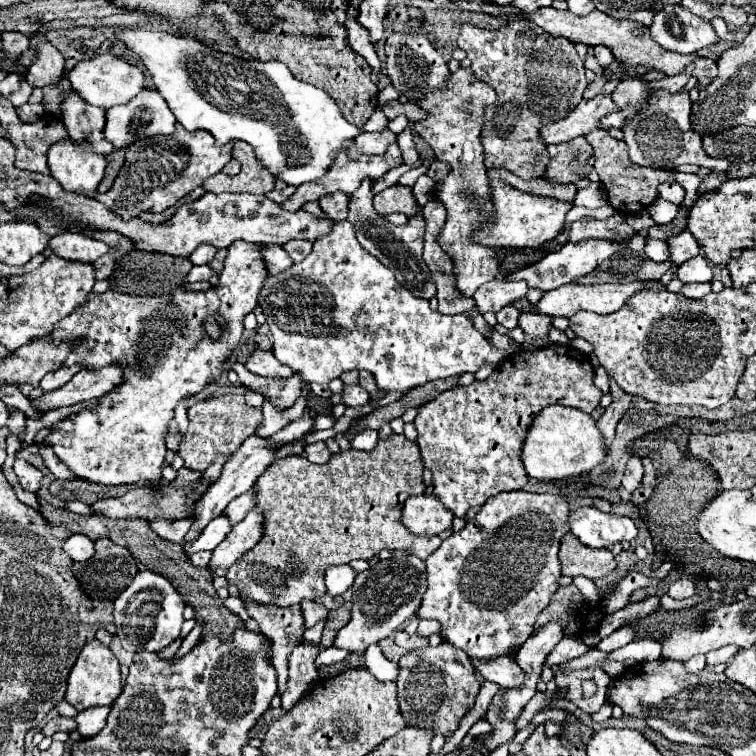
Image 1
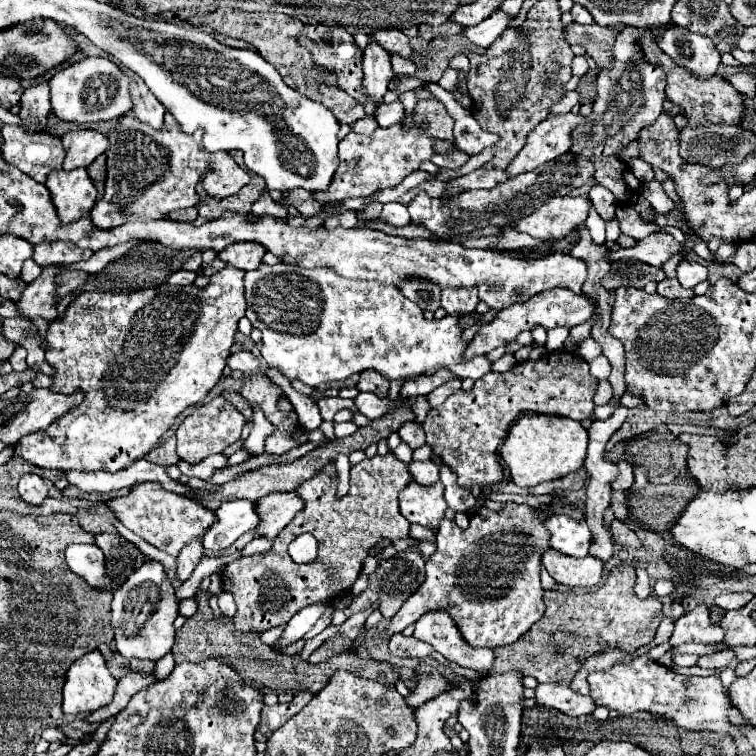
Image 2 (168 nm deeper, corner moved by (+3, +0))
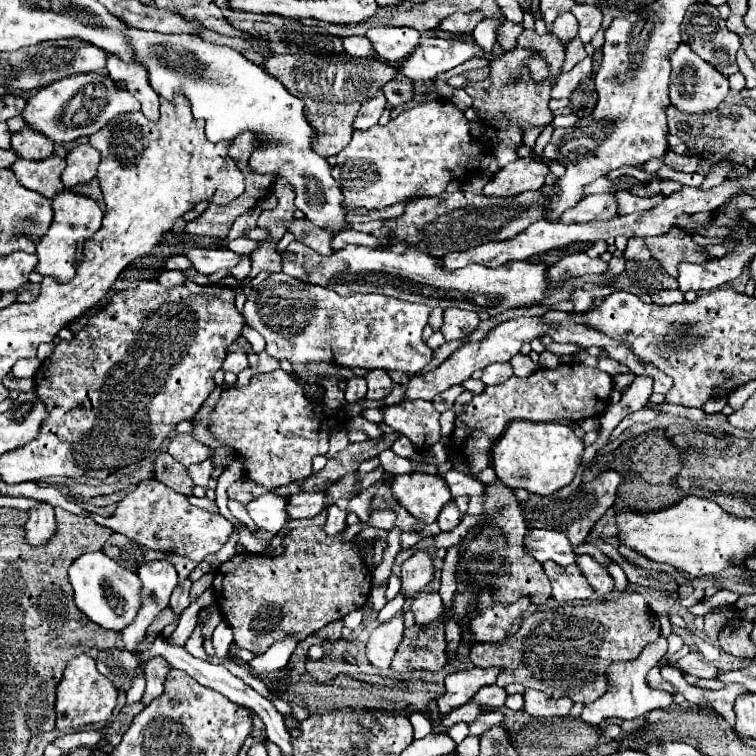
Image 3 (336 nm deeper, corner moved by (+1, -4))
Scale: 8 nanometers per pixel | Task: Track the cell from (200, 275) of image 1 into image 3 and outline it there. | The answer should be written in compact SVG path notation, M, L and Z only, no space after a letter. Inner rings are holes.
M163 271L163 273L157 277L157 281L159 281L163 287L173 289L173 287L183 287L185 281L187 281L187 277L185 277L181 271Z

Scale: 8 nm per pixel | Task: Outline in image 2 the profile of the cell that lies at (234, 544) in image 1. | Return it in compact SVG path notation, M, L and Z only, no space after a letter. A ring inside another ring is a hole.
M269 493L257 501L257 513L261 513L261 525L257 531L261 537L275 539L303 507L305 503L297 493Z

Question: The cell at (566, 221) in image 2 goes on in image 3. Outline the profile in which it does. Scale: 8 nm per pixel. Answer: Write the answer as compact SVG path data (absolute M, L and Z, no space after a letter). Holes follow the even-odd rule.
M587 195L583 197L575 207L567 209L563 217L559 217L561 223L587 223L595 219L613 219L617 217L617 201L613 195Z

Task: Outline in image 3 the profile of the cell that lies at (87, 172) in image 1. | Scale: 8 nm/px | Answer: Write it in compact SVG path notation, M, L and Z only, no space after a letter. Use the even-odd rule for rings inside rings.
M63 189L63 193L53 197L53 213L55 213L53 223L37 245L39 263L37 263L35 271L41 275L55 277L57 281L63 283L63 281L71 281L75 277L79 261L83 259L85 241L91 239L93 233L100 229L103 211L91 197L73 193L71 189Z

